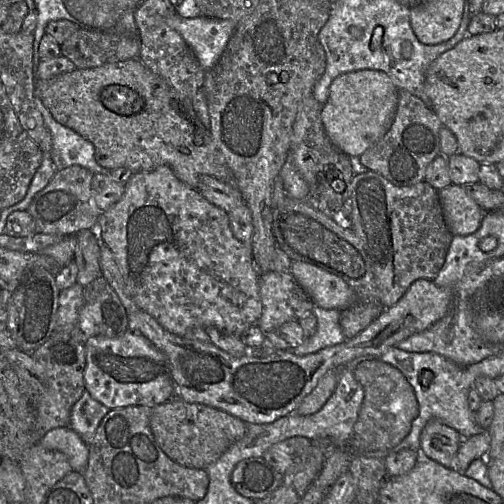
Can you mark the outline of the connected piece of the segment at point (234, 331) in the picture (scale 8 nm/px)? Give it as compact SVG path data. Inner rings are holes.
M161 166L153 171L134 173L125 184L125 192L122 198L108 210L101 212L97 232L100 241L111 249L122 273L129 296L139 309L151 315L169 332L178 336L185 336L187 331L194 327L213 326L223 334L242 337L250 326L258 322L262 314L262 300L259 290L260 273L255 265L252 247L234 236L227 212L206 200L197 189L179 180L170 167Z

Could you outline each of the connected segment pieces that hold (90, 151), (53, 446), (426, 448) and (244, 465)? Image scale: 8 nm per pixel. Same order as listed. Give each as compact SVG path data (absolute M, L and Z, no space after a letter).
M35 97L35 104L52 136L51 157L57 171L70 166L82 166L94 174L107 174L95 159L94 145L74 130L58 123L43 102Z
M70 426L48 431L40 444L48 450L64 453L73 471L83 472L88 464L89 445Z
M430 420L420 436L419 452L421 458L434 460L451 469L452 460L456 457L463 438L451 427L439 420Z
M262 457L242 460L235 466L231 475L235 490L253 501L270 495L282 481L283 474Z

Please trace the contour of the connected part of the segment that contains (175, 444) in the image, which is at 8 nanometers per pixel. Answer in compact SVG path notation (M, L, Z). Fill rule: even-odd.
M179 397L153 406L150 427L155 440L170 459L197 469L206 469L218 460L247 431L247 423L240 418L204 404L186 402Z

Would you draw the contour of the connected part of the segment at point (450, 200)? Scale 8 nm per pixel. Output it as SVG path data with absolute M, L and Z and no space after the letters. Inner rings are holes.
M451 184L438 191L445 224L453 236L466 236L477 231L486 214L465 191Z

